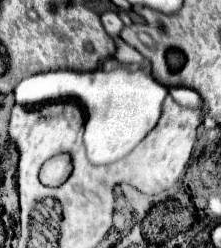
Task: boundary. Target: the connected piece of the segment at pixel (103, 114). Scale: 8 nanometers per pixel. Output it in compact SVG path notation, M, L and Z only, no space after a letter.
M115 67L111 71L49 71L31 77L61 77L61 97L75 97L85 105L85 151L93 165L107 165L123 159L131 153L145 135L157 125L161 115L161 105L167 95L167 87L157 83L145 71L129 71L125 67Z

